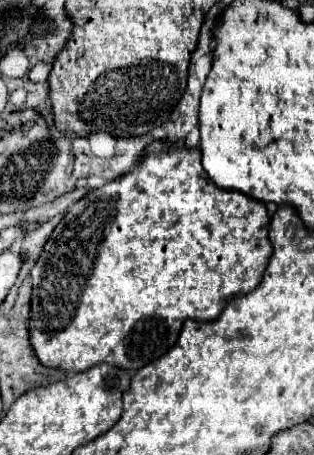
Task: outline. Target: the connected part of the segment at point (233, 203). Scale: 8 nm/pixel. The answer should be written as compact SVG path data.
M156 140L146 146L144 156L138 160L138 166L134 166L128 174L104 184L94 192L88 192L82 200L78 200L74 206L68 208L64 220L52 232L50 240L44 246L44 252L40 254L36 266L30 272L32 286L34 286L32 314L30 314L32 348L36 350L36 356L40 358L40 362L44 362L44 366L64 368L68 372L84 372L96 364L106 362L106 364L122 366L130 372L136 372L148 362L154 362L156 358L166 354L176 344L182 324L186 320L212 322L220 316L230 296L248 294L260 284L262 274L268 266L268 260L272 256L272 244L268 240L270 214L262 202L242 192L216 188L216 184L208 178L208 174L204 174L204 168L198 162L198 156L200 156L198 148L186 148L186 146L168 144L166 140Z

